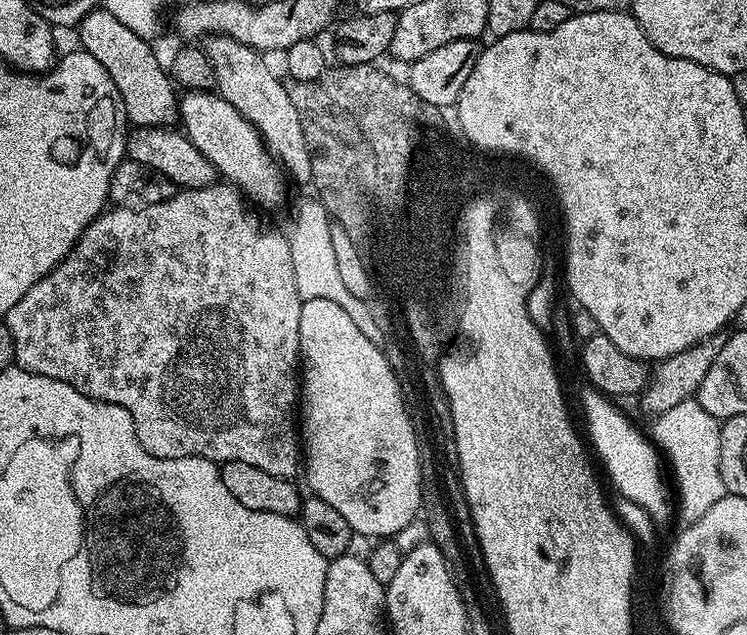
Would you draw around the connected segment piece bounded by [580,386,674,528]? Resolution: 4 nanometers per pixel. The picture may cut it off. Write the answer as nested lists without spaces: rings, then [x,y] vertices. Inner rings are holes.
[[[584,386],[580,392],[580,406],[586,420],[588,428],[589,443],[593,444],[599,458],[604,464],[604,468],[614,484],[614,489],[619,495],[628,497],[630,500],[640,504],[650,513],[654,523],[657,527],[664,528],[668,525],[673,514],[674,518],[674,504],[670,502],[668,490],[664,484],[662,474],[660,472],[660,454],[653,441],[646,435],[646,437],[626,418],[628,417],[622,410],[620,410],[615,403],[607,397],[604,393],[597,391],[591,386]]]

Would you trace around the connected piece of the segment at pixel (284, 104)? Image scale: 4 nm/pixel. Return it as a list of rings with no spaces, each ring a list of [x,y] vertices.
[[[211,35],[204,44],[207,57],[214,68],[215,89],[226,98],[244,120],[257,129],[273,159],[300,184],[309,185],[312,180],[310,156],[302,134],[301,119],[289,94],[286,93],[281,77],[277,77],[268,66],[267,60],[255,48],[250,48],[229,36]]]

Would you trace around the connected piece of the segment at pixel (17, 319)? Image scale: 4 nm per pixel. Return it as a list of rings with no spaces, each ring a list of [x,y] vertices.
[[[217,182],[205,188],[178,190],[169,200],[157,202],[154,206],[147,206],[142,210],[112,206],[101,212],[99,218],[90,222],[86,226],[86,230],[76,239],[76,245],[72,247],[67,258],[53,272],[46,274],[46,278],[34,282],[34,286],[30,286],[30,290],[26,290],[26,294],[22,294],[22,298],[18,298],[18,302],[14,302],[14,306],[8,311],[6,326],[10,330],[14,342],[15,367],[26,370],[30,374],[38,374],[46,378],[54,378],[58,382],[66,382],[70,386],[74,386],[74,390],[89,396],[91,400],[101,400],[107,404],[122,406],[122,410],[126,410],[134,422],[138,442],[150,454],[154,454],[154,458],[201,456],[207,460],[213,460],[218,466],[226,462],[246,462],[249,466],[258,466],[258,470],[266,470],[266,474],[274,474],[278,478],[292,480],[295,477],[295,472],[297,475],[302,468],[302,440],[298,435],[298,365],[300,364],[298,322],[302,318],[302,310],[300,309],[302,301],[294,278],[293,259],[291,258],[291,248],[288,245],[287,235],[280,233],[279,236],[278,233],[271,232],[268,228],[260,229],[256,225],[255,218],[248,213],[247,206],[249,207],[245,197],[233,185],[227,182]]]

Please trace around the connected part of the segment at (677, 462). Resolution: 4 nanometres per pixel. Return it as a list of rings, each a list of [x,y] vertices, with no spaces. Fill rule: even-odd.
[[[692,397],[664,411],[653,421],[653,424],[653,441],[663,455],[666,458],[668,456],[678,484],[679,517],[681,514],[683,523],[686,524],[697,521],[727,493],[720,468],[721,423],[703,410],[701,404]]]

